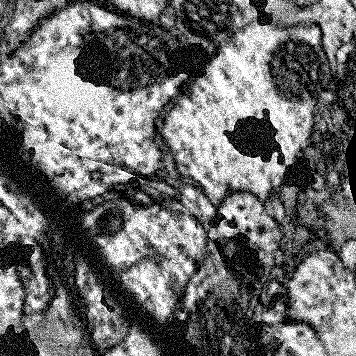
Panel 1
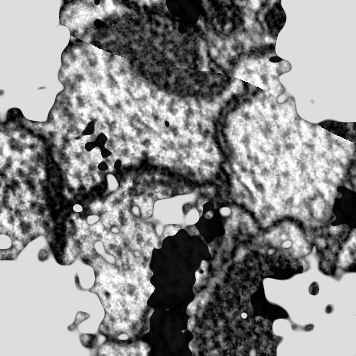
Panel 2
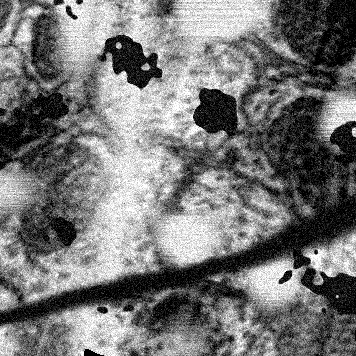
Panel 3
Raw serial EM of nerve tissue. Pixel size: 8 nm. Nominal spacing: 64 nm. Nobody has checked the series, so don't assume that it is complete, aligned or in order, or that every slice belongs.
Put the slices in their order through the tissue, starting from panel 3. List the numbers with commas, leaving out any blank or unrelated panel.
3, 2, 1

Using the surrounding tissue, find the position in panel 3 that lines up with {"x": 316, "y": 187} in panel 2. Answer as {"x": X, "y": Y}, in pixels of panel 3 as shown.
{"x": 208, "y": 59}

